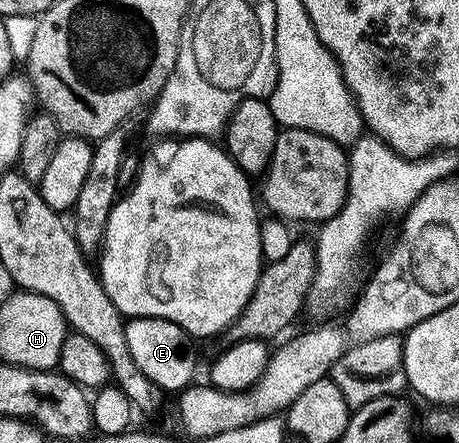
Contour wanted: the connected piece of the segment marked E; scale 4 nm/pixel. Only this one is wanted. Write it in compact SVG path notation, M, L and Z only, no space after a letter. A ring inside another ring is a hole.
M133 316L125 323L126 346L130 346L130 358L138 362L138 370L150 378L165 393L179 394L193 383L196 376L196 348L193 337L182 326L162 318Z

